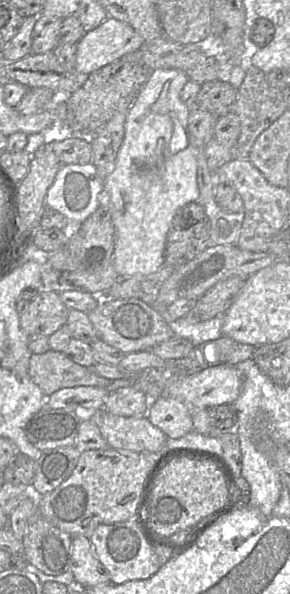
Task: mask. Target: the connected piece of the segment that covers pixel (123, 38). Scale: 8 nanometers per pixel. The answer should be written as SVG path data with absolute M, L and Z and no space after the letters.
M108 16L76 43L74 70L89 75L123 55L139 50L144 42L129 24Z

